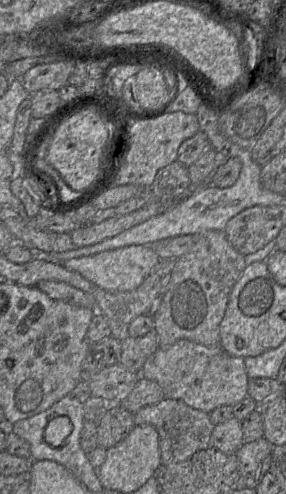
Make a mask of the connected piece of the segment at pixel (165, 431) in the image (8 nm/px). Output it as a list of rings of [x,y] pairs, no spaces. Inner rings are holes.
[[[166,397],[135,413],[135,424],[154,425],[159,431],[162,465],[174,465],[192,457],[195,453],[211,447],[211,435],[215,424],[210,412],[198,409],[179,398]]]

